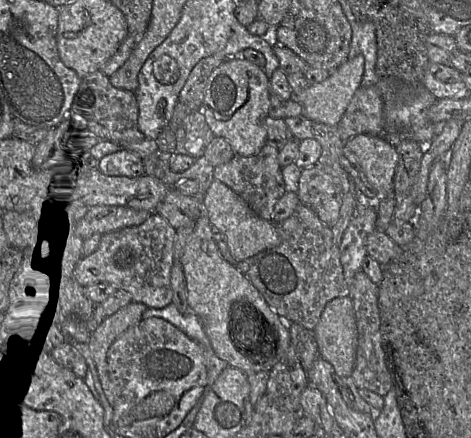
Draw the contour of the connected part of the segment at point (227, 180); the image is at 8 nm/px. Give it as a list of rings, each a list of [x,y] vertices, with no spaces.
[[[267,142],[254,156],[235,155],[229,162],[215,167],[214,180],[231,188],[260,218],[271,221],[275,204],[286,193],[278,154],[279,150]]]

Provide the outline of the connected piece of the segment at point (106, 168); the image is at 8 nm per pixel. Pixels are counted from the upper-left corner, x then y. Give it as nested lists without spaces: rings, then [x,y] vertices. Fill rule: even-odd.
[[[125,149],[101,158],[98,161],[98,171],[105,176],[132,179],[145,175],[143,160]]]

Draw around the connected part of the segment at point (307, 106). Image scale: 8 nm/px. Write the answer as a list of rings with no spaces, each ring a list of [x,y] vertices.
[[[364,56],[346,60],[322,82],[307,87],[302,95],[302,115],[312,122],[338,126],[354,93],[361,86]]]

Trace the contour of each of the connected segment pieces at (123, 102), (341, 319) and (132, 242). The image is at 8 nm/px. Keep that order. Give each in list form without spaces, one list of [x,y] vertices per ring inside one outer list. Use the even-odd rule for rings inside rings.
[[[101,71],[94,73],[82,83],[71,122],[80,136],[94,139],[98,145],[141,142],[146,137],[138,128],[139,109],[135,94],[115,88],[109,77]]]
[[[349,297],[328,302],[313,330],[321,358],[328,361],[338,377],[352,375],[357,353],[357,329]]]
[[[152,213],[141,225],[124,228],[103,234],[99,247],[90,256],[82,258],[76,269],[76,279],[83,286],[98,282],[107,282],[119,290],[132,295],[133,302],[139,302],[148,308],[162,309],[172,303],[171,267],[174,264],[174,241],[176,230],[159,214]]]

